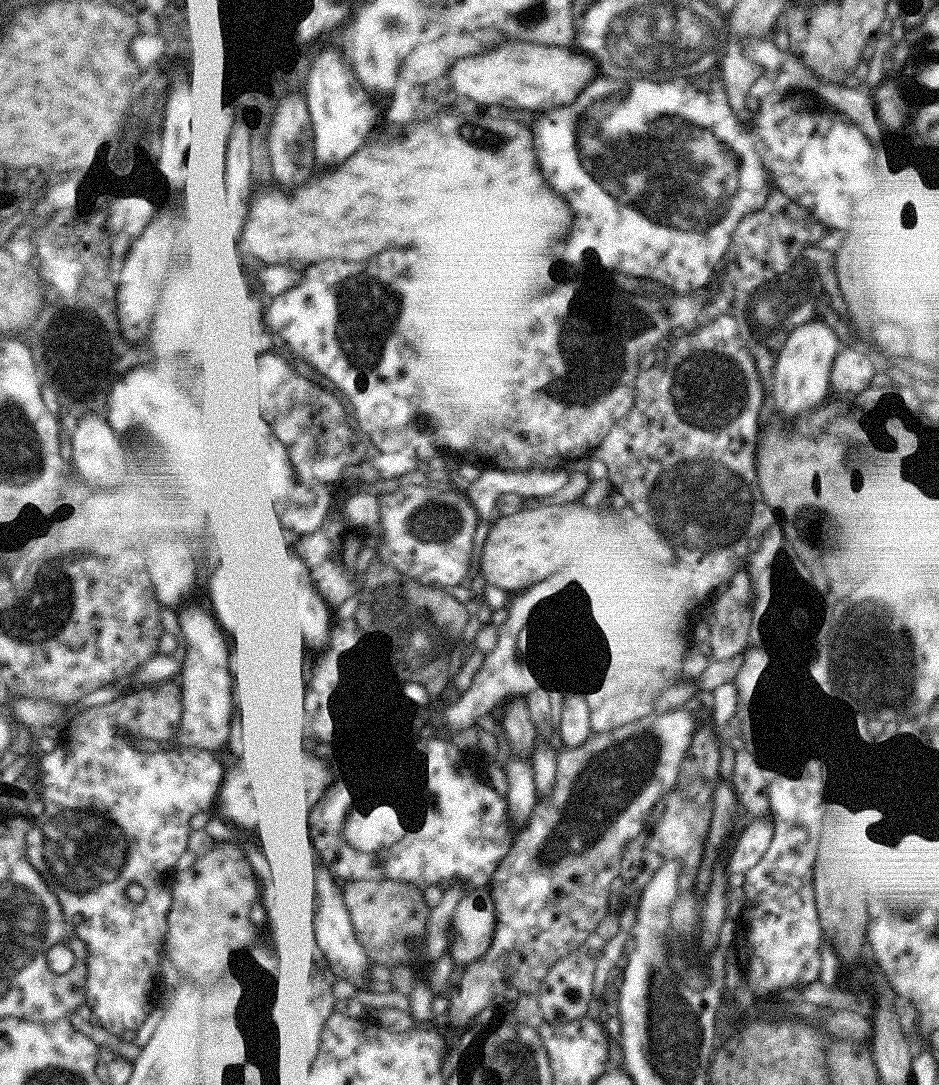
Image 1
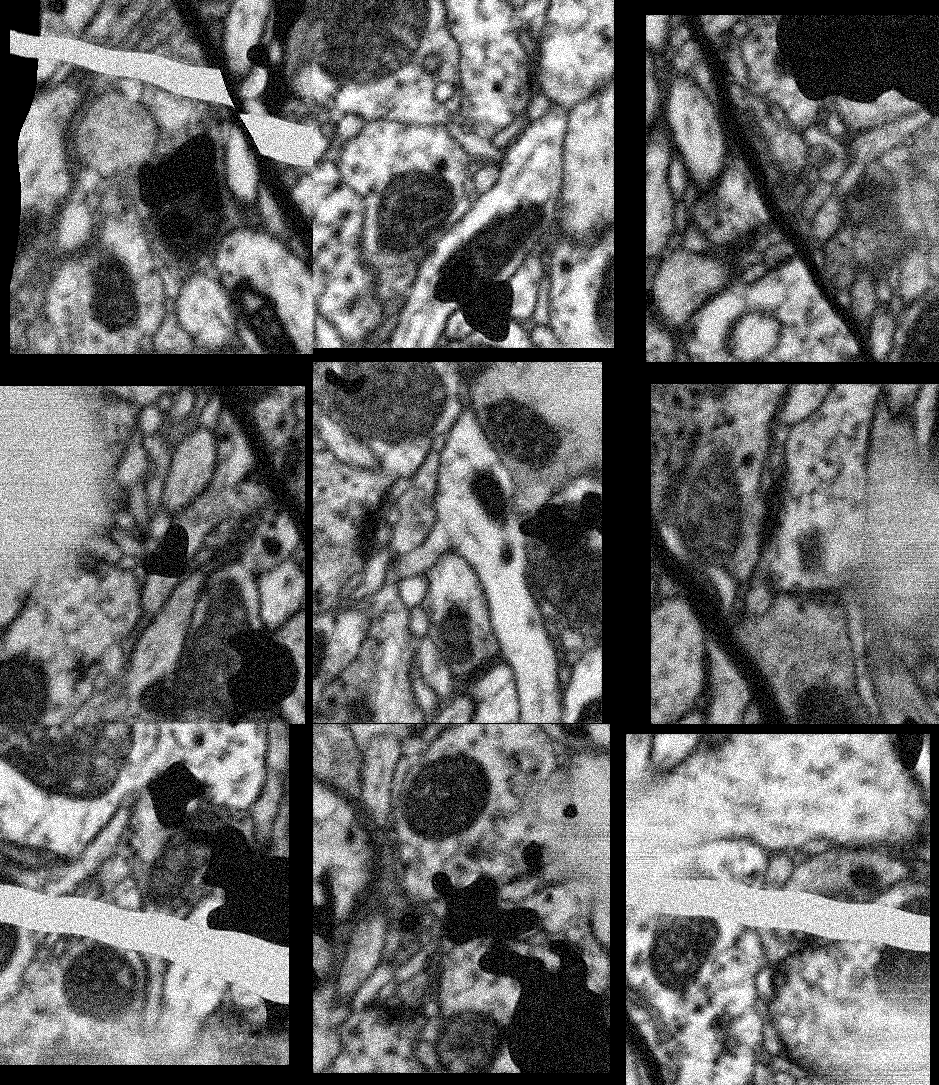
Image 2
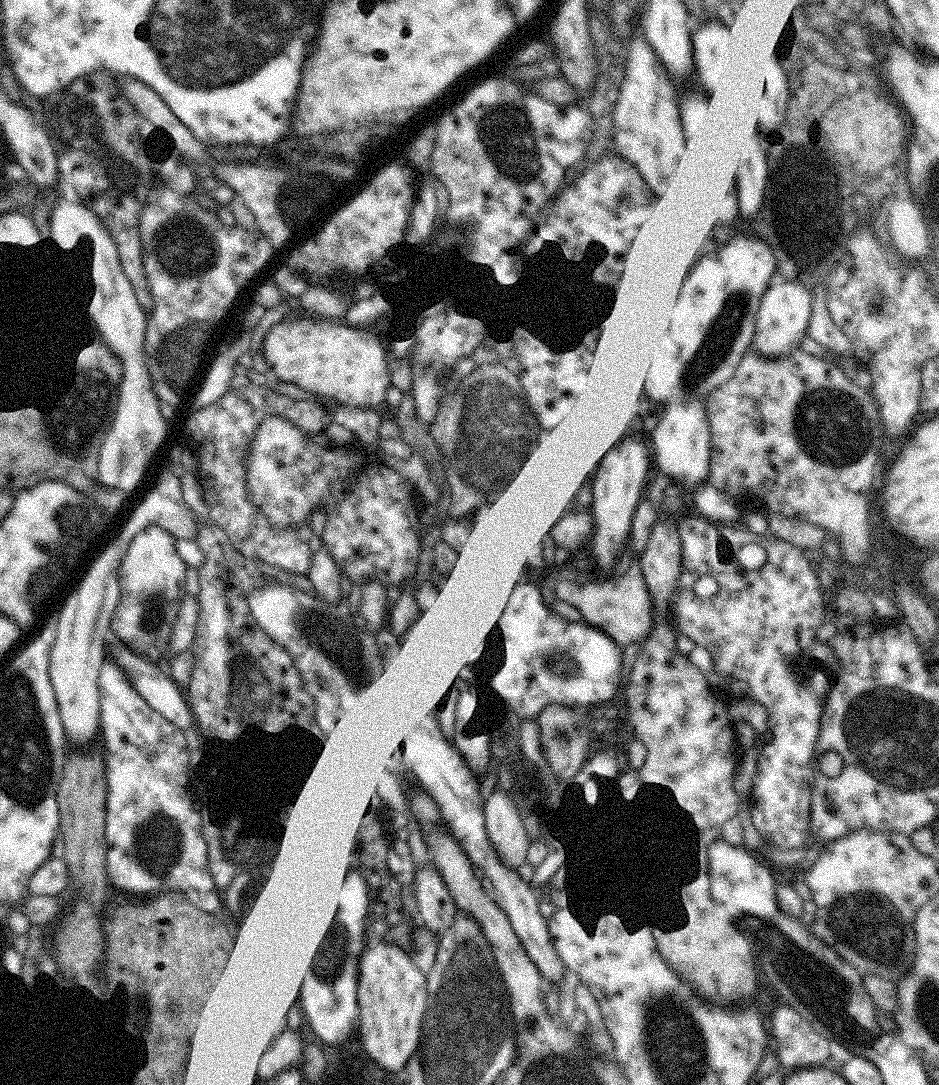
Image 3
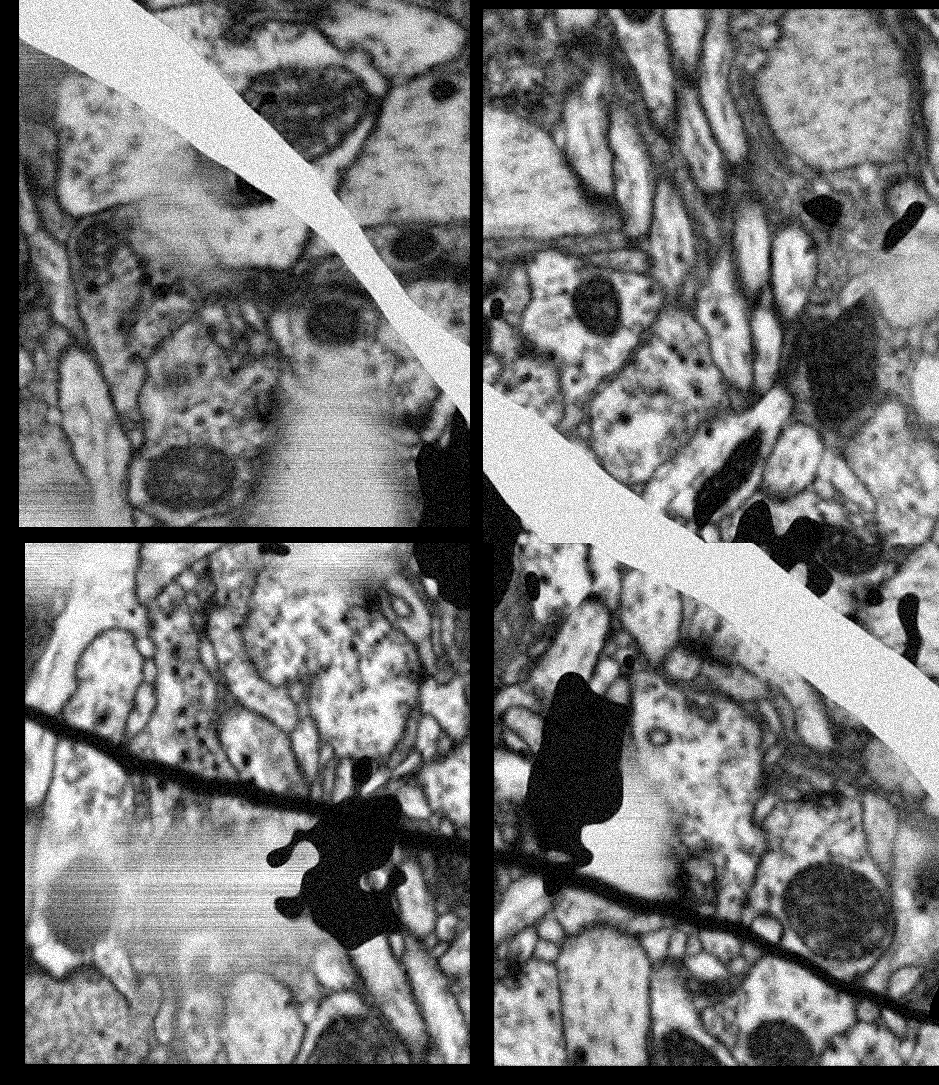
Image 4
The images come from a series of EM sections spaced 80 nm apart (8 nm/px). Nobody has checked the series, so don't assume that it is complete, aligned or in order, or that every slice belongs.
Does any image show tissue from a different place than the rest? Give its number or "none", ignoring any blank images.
none

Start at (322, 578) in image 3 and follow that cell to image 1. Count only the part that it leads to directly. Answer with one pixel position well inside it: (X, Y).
(575, 713)

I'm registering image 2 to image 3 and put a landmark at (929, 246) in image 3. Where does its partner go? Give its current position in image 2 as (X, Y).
(57, 255)

